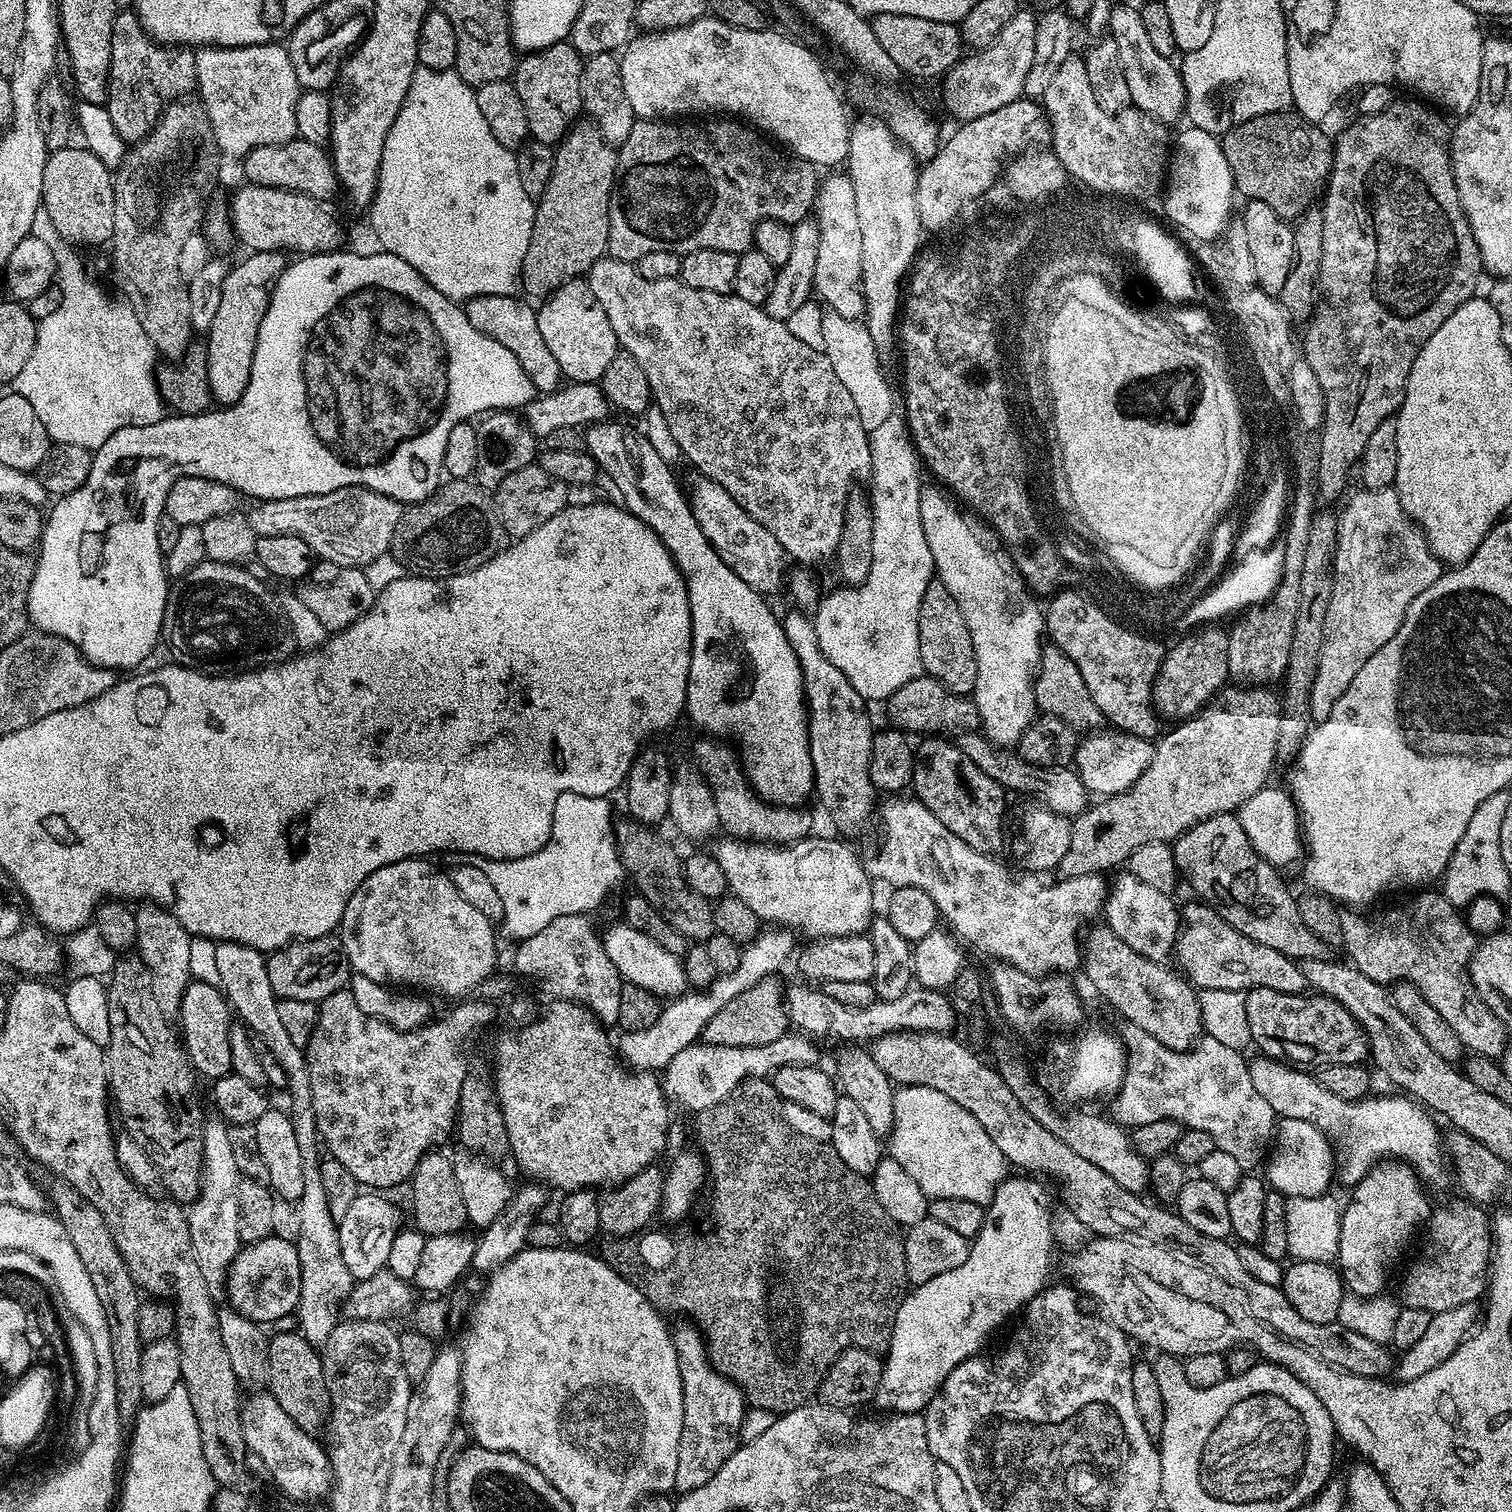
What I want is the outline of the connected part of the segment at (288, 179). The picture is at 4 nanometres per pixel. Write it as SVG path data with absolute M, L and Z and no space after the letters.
M301 138L287 140L285 144L258 146L242 157L242 164L245 176L243 179L247 183L306 194L311 200L332 202L336 191L341 191L342 188L336 177L336 170L332 167L331 155L323 147Z

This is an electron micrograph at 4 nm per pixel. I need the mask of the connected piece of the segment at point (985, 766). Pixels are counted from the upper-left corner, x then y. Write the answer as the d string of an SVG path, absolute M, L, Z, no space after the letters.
M976 730L965 731L961 736L964 737L959 737L958 743L960 749L966 754L966 758L970 758L970 762L974 762L974 766L978 766L986 774L990 774L990 778L994 778L994 782L998 782L1001 788L1009 793L1021 792L1024 796L1033 796L1036 799L1033 801L1049 808L1054 814L1062 814L1069 818L1074 818L1084 812L1086 789L1078 772L1071 767L1043 768L1028 764L1015 751L989 744L987 736Z

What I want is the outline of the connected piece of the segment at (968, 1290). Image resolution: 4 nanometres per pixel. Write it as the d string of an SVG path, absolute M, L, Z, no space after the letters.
M1028 1174L1012 1175L998 1185L994 1198L987 1204L984 1225L971 1241L966 1262L962 1262L962 1266L954 1266L954 1270L946 1270L946 1274L938 1274L938 1278L930 1278L930 1282L915 1285L901 1300L892 1323L886 1359L880 1369L874 1401L875 1407L880 1407L877 1409L889 1413L923 1413L950 1370L977 1355L983 1349L980 1347L991 1338L992 1331L1002 1327L1008 1319L1011 1321L1049 1283L1054 1241L1054 1207L1052 1196L1048 1193L1049 1185L1043 1179Z

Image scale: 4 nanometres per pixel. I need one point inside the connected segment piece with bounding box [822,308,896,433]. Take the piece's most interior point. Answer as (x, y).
(848, 347)

